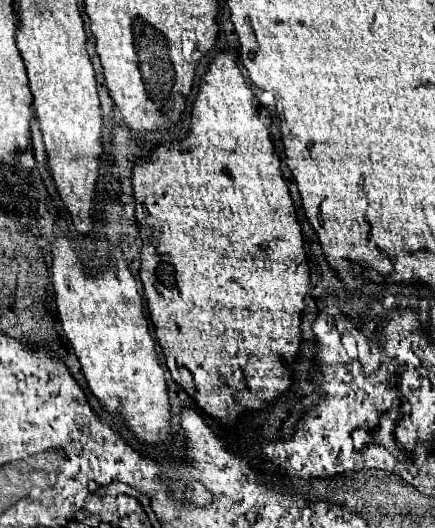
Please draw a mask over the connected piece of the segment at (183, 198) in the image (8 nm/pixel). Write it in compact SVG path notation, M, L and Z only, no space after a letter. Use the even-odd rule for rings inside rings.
M219 53L213 63L209 65L209 71L203 75L201 89L197 95L197 101L193 105L193 117L191 117L191 131L183 141L175 143L161 143L151 151L149 161L143 161L133 171L133 195L135 195L135 213L137 213L137 225L139 225L139 237L143 241L141 247L141 281L145 285L145 297L151 313L151 321L155 325L155 335L161 345L161 351L165 355L165 363L169 367L171 377L181 389L189 389L189 397L197 403L199 409L203 409L209 417L221 421L221 425L231 431L233 425L241 419L245 413L257 413L267 407L271 407L279 397L287 395L291 389L293 379L293 363L299 355L303 333L301 333L301 315L305 313L305 295L311 287L309 275L309 263L303 249L303 237L301 227L297 223L295 207L287 189L287 183L281 175L281 161L279 155L273 149L273 141L269 135L269 111L259 103L259 99L253 95L249 85L245 83L239 67L227 53Z

